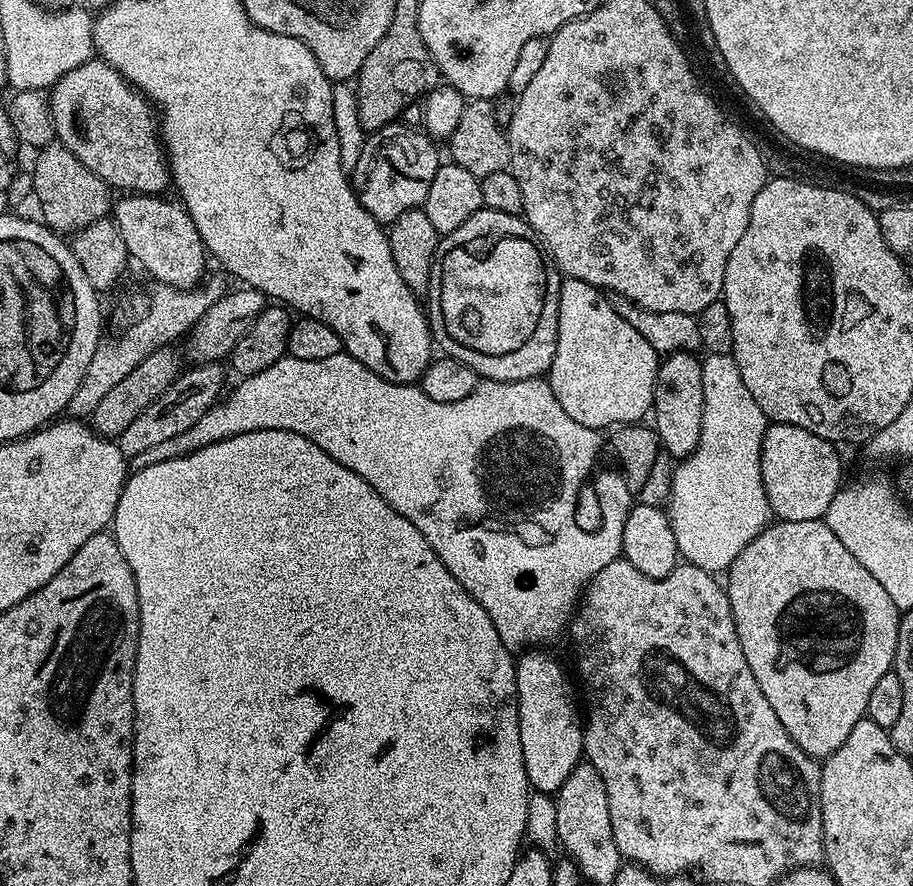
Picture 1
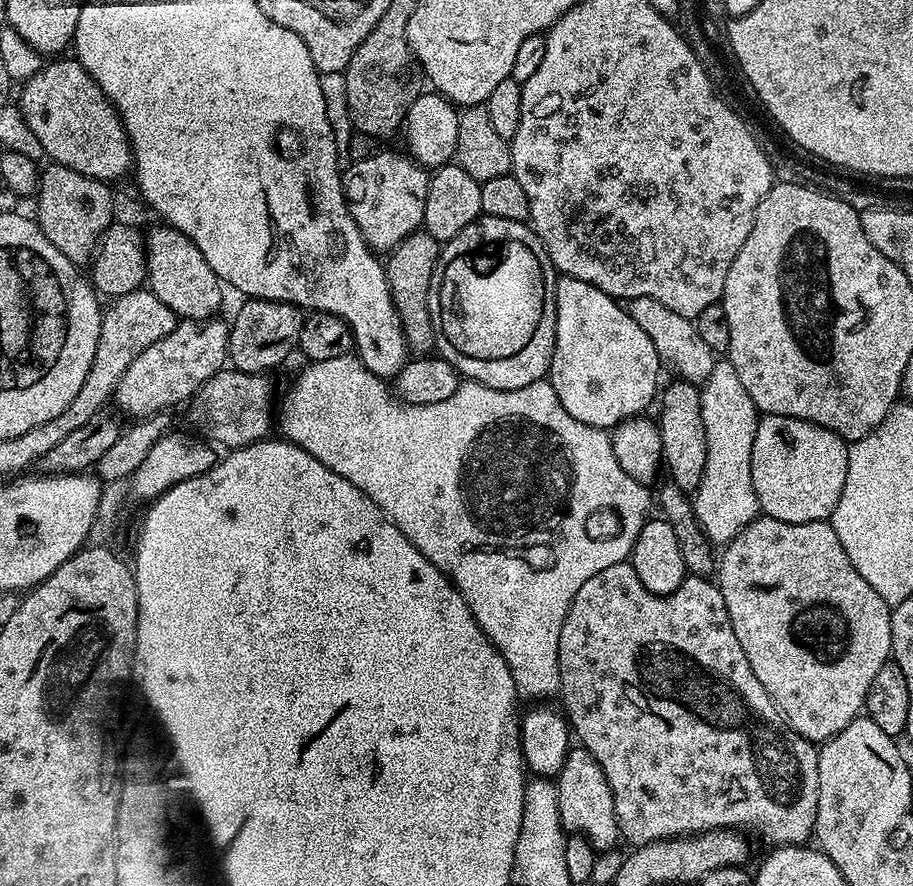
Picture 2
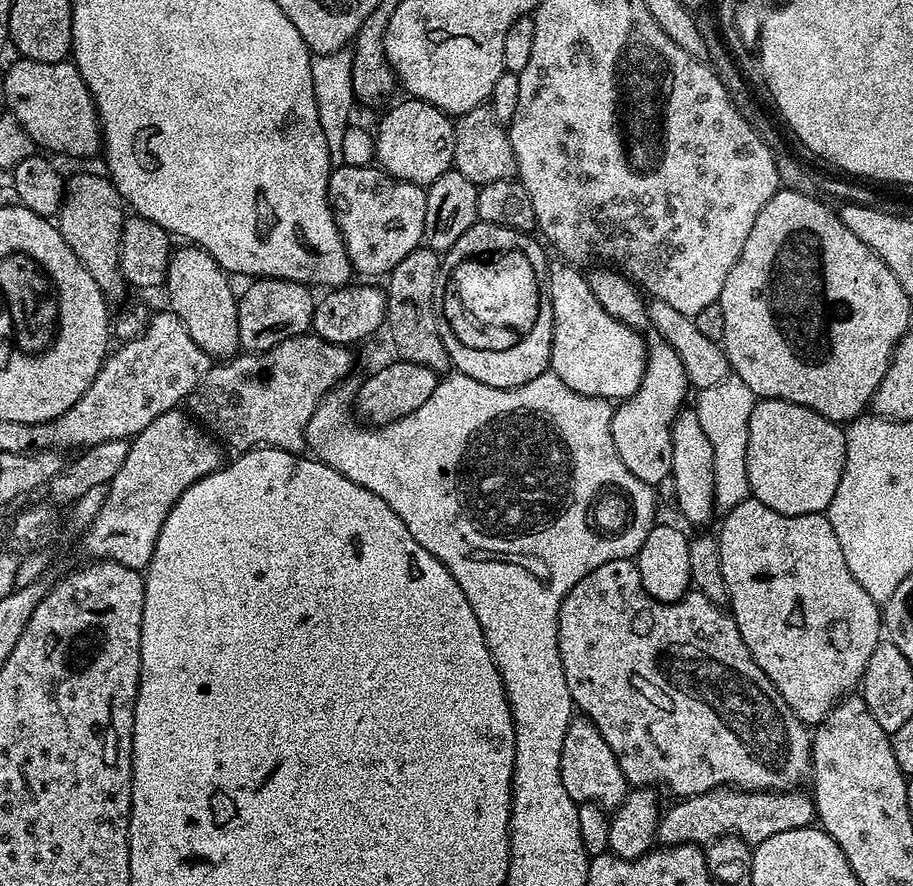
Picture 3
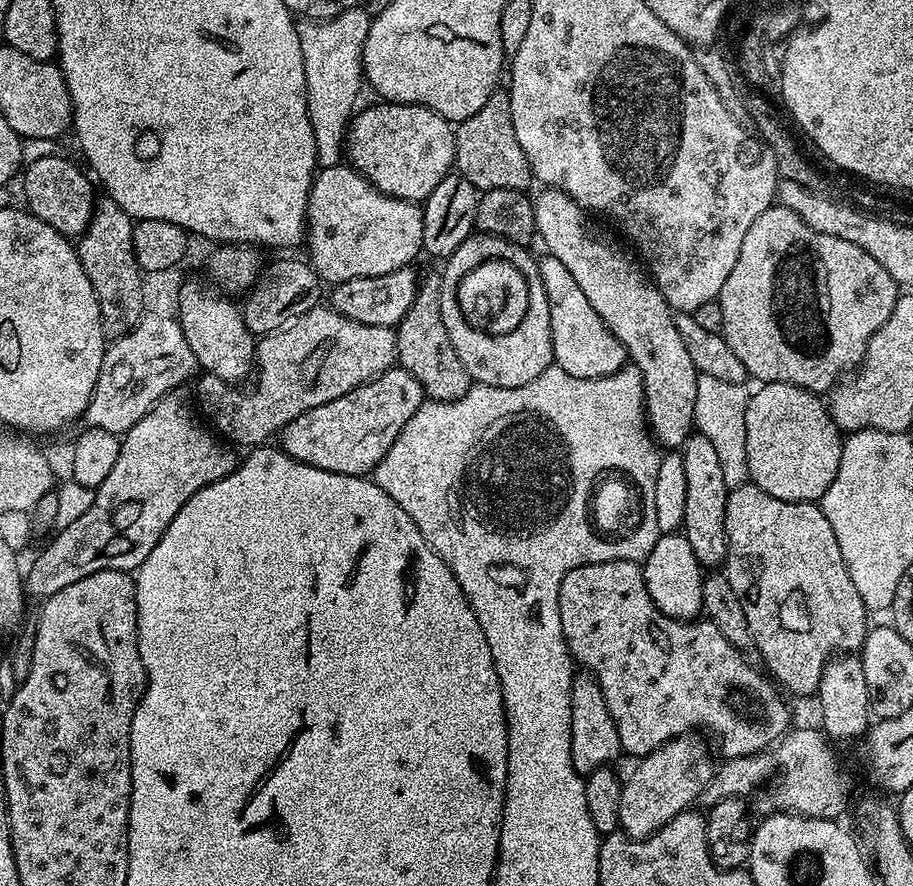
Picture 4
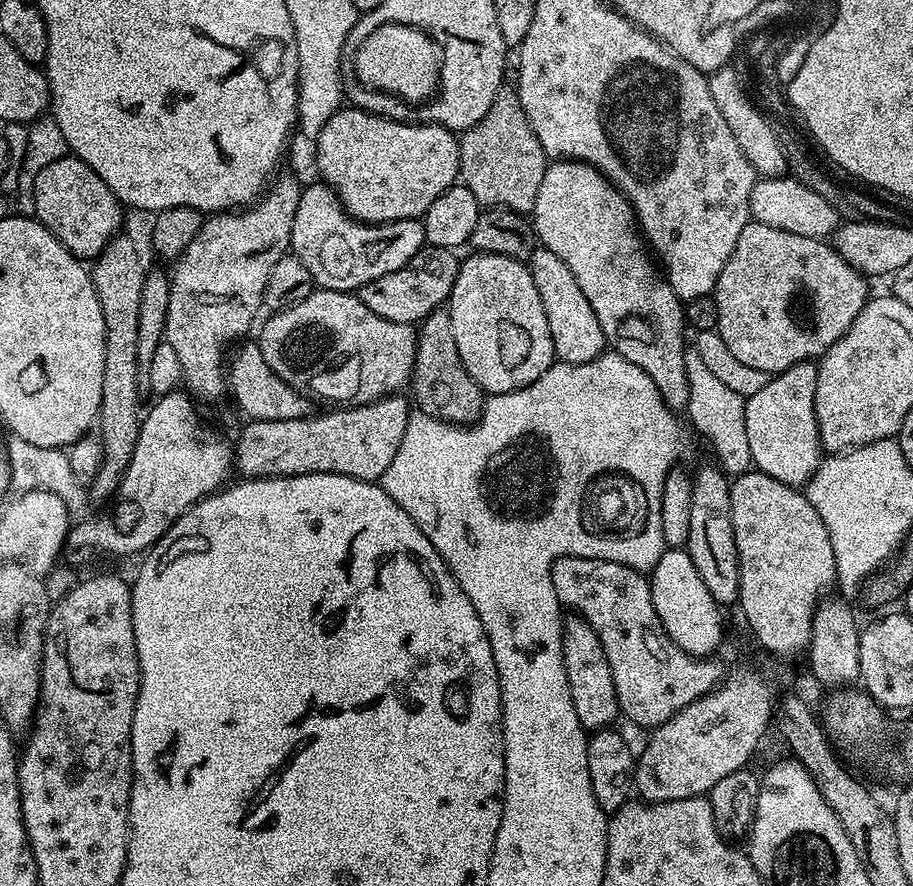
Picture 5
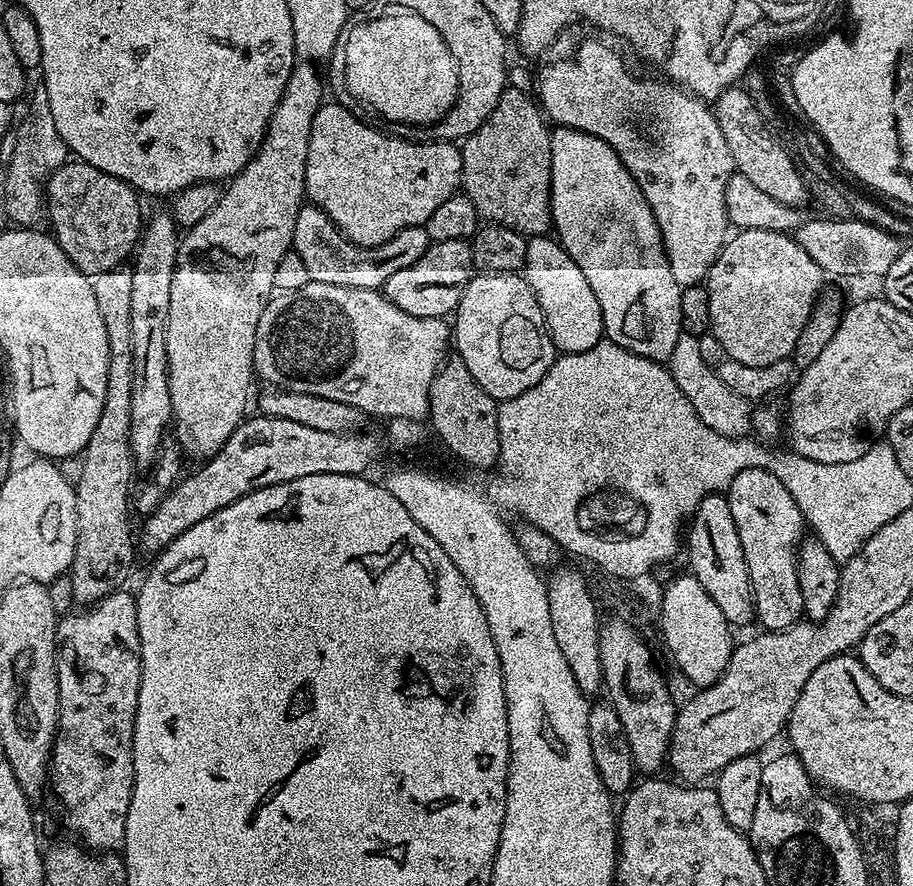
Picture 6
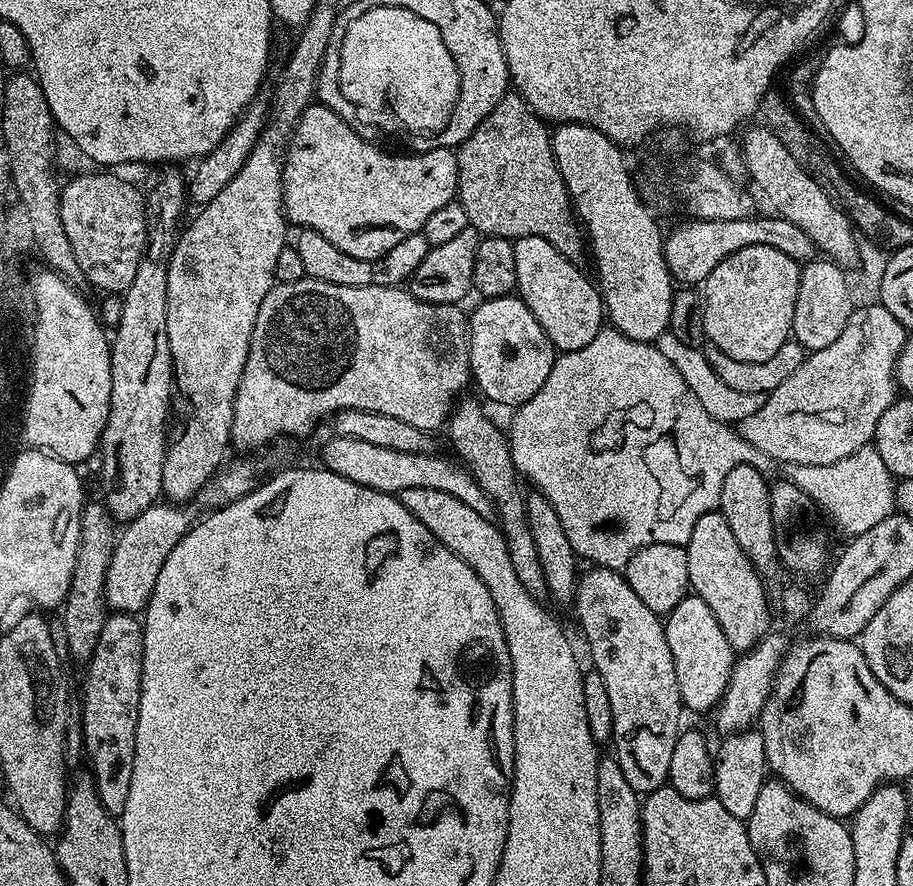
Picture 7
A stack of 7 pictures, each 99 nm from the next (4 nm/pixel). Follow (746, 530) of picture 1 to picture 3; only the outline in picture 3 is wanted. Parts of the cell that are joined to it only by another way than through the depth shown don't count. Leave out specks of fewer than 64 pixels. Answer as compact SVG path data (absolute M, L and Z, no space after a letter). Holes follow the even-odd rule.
M730 374L714 386L699 389L697 396L700 397L694 401L694 407L698 414L698 422L702 422L702 430L706 430L710 446L714 446L716 507L720 510L729 510L750 496L746 470L747 431L750 414L758 397L752 393L750 386L746 386L746 382L742 382L742 378L734 374Z

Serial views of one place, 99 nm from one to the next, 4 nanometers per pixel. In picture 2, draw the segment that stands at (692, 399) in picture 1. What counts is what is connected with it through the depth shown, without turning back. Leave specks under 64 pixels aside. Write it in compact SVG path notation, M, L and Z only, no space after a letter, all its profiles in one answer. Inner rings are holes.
M673 379L673 384L665 383L658 396L660 416L658 427L662 438L662 464L670 475L671 483L683 488L685 493L695 493L702 482L706 470L706 426L702 422L702 402L700 388L689 380Z

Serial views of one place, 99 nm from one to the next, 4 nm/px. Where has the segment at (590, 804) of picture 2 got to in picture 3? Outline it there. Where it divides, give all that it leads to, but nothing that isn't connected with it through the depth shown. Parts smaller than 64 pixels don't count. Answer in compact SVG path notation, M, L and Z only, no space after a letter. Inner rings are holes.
M574 718L566 730L566 738L562 738L560 773L566 794L570 794L577 805L594 803L602 809L615 810L624 803L630 791L628 779L618 766L618 758L614 758L614 750L606 746L606 738L602 738L598 726L586 718Z

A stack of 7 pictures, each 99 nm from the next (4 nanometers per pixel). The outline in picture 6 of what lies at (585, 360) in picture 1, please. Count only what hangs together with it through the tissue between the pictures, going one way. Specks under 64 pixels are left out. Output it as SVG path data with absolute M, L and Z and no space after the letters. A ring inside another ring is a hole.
M548 234L531 237L526 246L522 275L530 290L534 290L534 298L538 298L538 306L557 353L590 350L590 346L605 339L602 306L598 306L598 298L594 298L590 282L586 282L582 270L578 270L578 263L574 262L559 240Z

